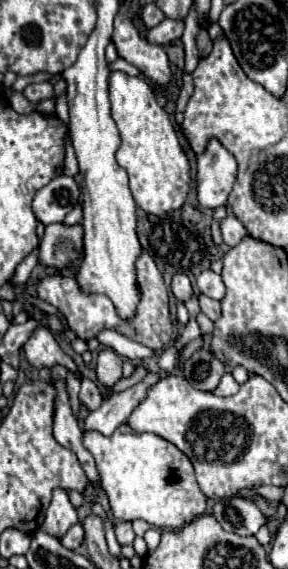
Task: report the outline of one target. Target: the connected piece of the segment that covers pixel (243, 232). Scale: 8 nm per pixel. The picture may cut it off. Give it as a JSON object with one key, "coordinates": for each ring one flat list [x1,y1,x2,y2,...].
{"coordinates":[[232,214,222,220,220,228,222,228,224,244,228,244,230,248,236,246,236,244,240,244,240,240,242,240,244,236,248,236,248,230,244,228,244,224,240,224,240,220,236,220,236,216,232,216]]}

